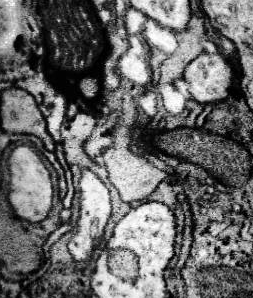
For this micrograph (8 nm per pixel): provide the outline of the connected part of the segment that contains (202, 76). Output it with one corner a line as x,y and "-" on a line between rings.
202,53
192,59
182,73
182,79
188,83
192,101
198,103
216,103
228,97
234,77
234,67
222,55

